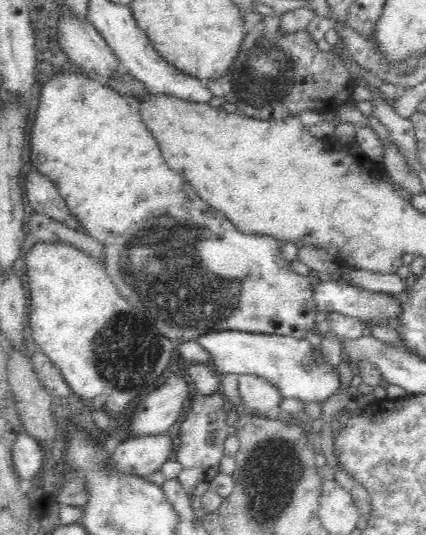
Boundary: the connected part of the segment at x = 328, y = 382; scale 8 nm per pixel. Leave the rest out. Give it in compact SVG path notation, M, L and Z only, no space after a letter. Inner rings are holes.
M222 331L198 337L203 351L213 354L219 372L239 375L257 375L272 383L283 398L297 398L306 403L326 402L342 390L342 378L337 366L326 362L321 350L305 338L279 334L254 334L240 331Z

